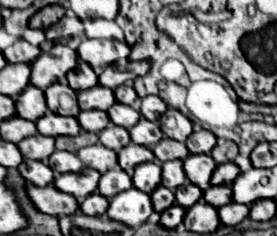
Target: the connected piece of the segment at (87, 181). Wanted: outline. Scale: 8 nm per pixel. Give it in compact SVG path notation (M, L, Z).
M82 168L82 172L78 172L78 174L72 174L72 172L70 174L58 174L54 178L54 186L62 192L76 196L76 200L82 202L86 196L96 192L98 180L100 180L100 172L90 170L90 168Z

